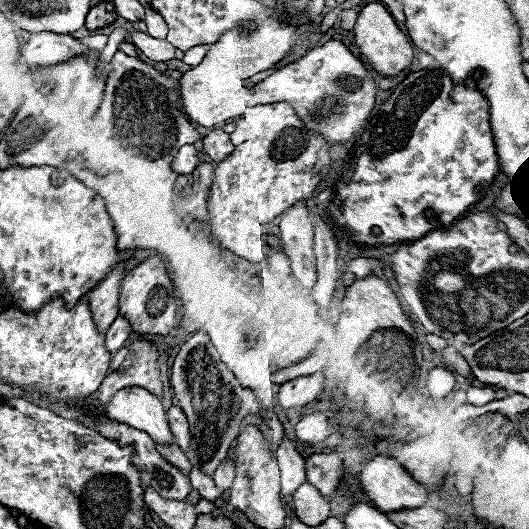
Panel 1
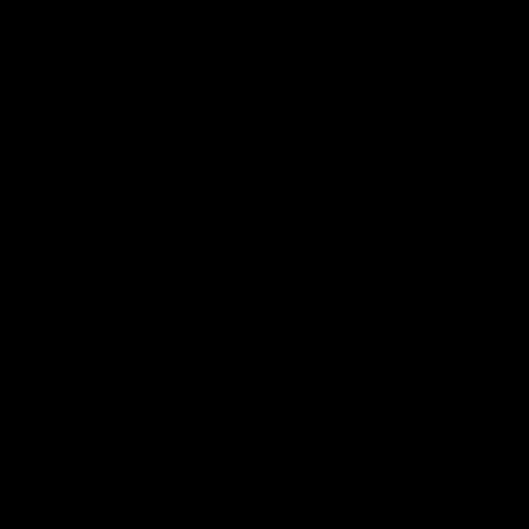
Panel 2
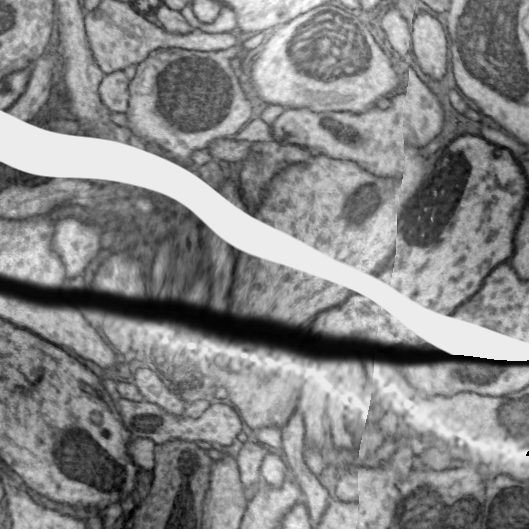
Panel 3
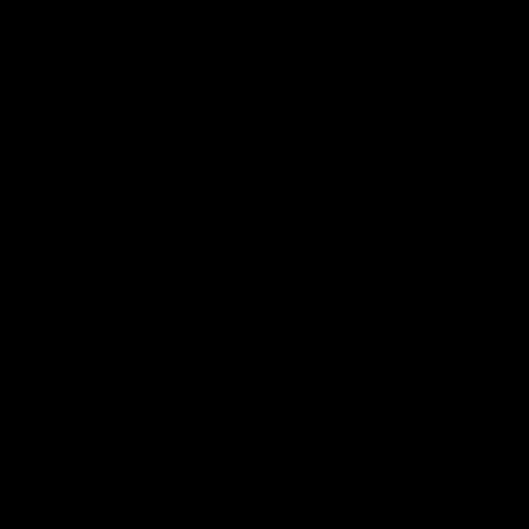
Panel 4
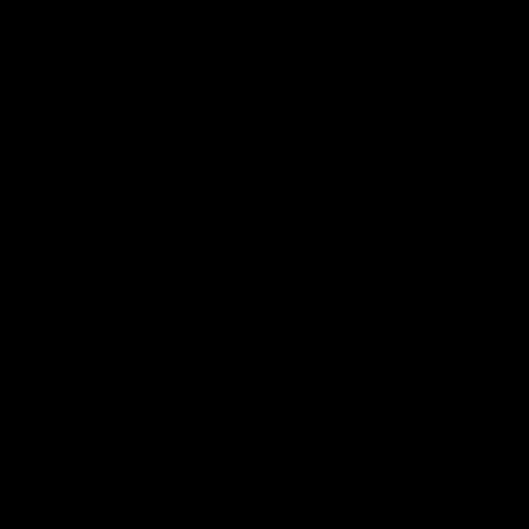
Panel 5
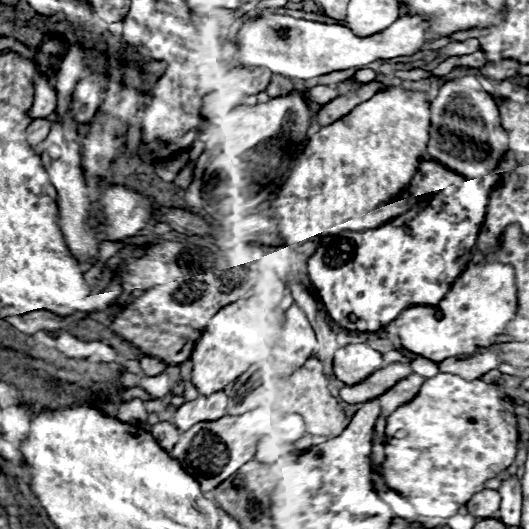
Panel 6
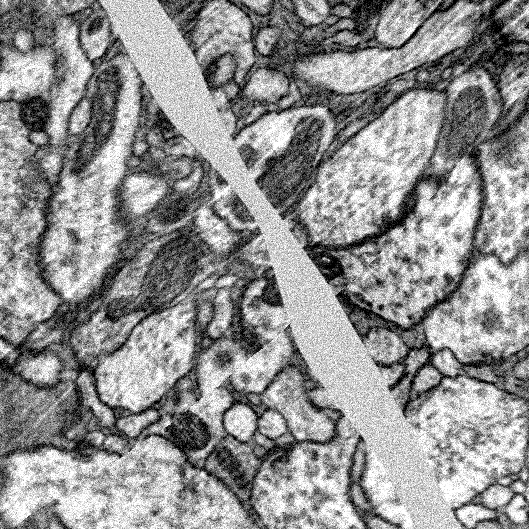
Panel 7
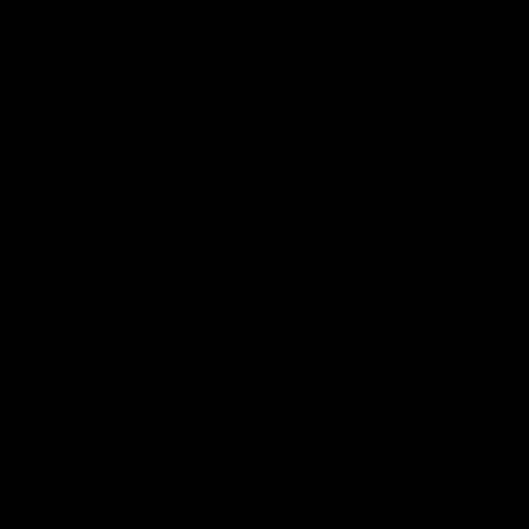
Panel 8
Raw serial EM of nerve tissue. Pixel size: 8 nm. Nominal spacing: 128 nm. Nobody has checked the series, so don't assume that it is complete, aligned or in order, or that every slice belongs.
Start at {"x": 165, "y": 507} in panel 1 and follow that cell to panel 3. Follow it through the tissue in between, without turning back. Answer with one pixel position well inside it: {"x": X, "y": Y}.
{"x": 141, "y": 451}

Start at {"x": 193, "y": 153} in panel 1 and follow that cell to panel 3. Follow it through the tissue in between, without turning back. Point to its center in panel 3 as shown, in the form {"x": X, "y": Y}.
{"x": 235, "y": 151}

